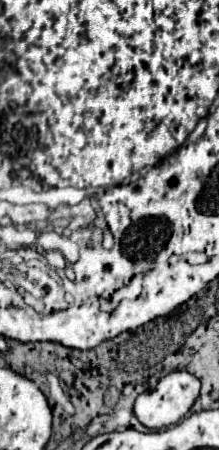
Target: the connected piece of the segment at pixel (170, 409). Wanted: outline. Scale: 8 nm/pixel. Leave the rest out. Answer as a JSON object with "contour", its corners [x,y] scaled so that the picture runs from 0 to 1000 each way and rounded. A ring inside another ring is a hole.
{"contour":[[[795,824],[731,842],[712,864],[658,869],[612,896],[630,936],[694,953],[749,953],[813,940],[886,900],[913,847],[858,824]]]}

